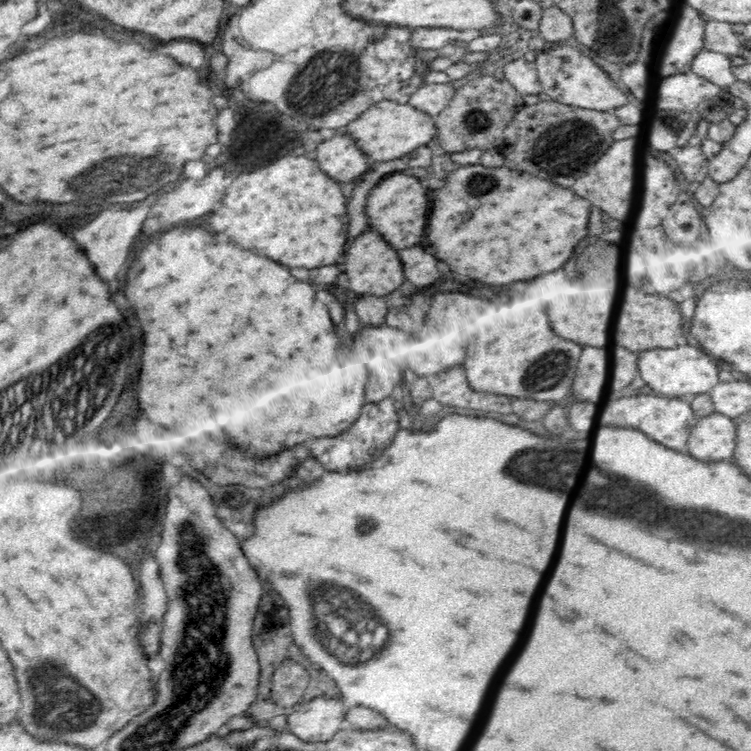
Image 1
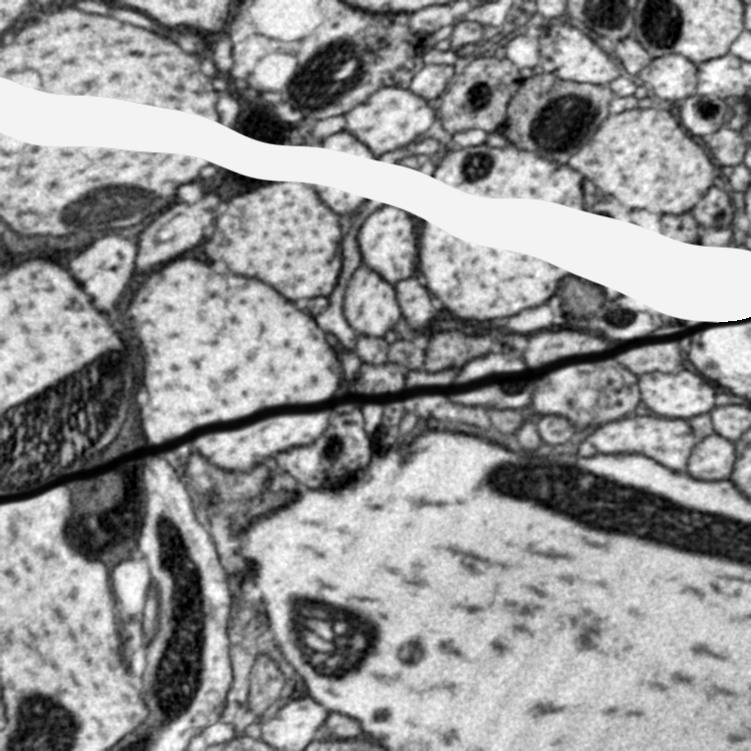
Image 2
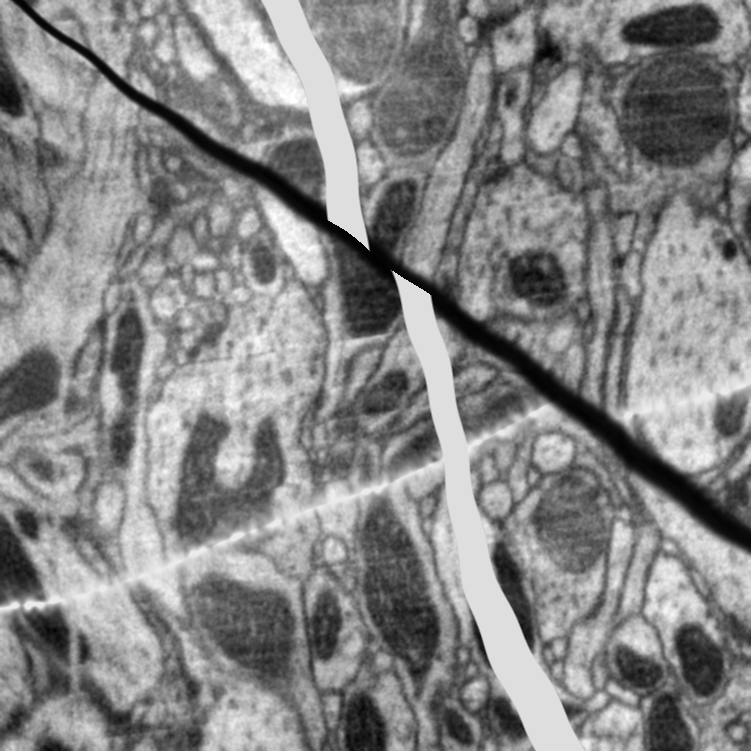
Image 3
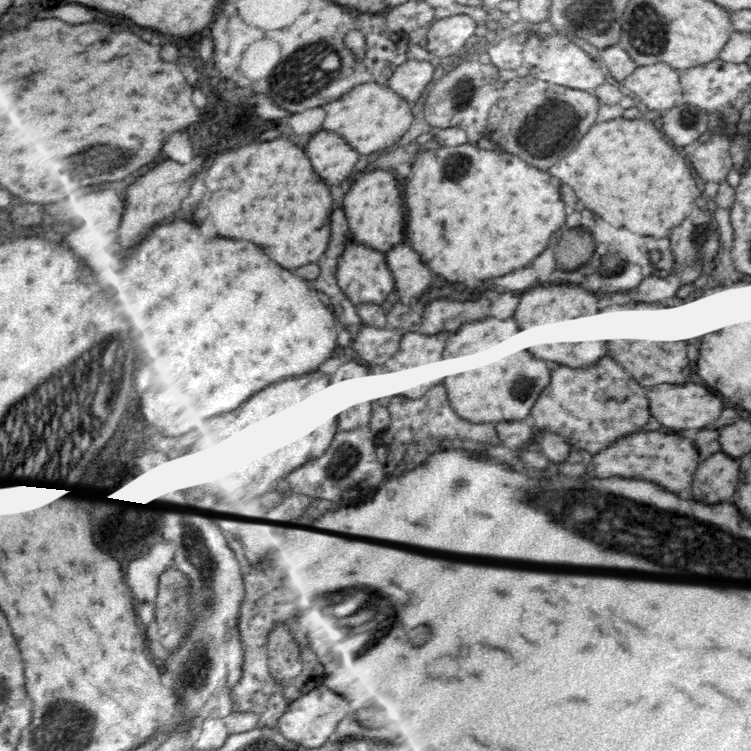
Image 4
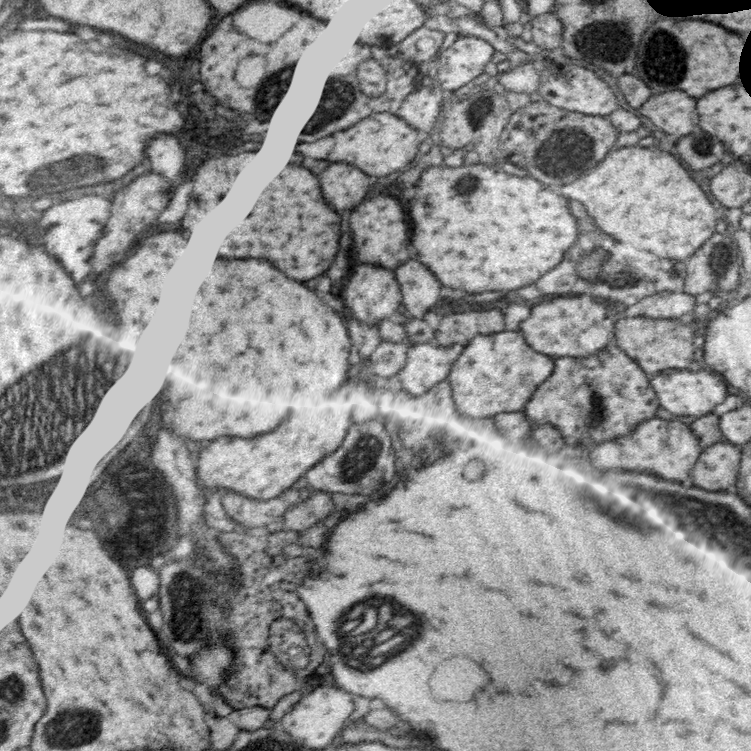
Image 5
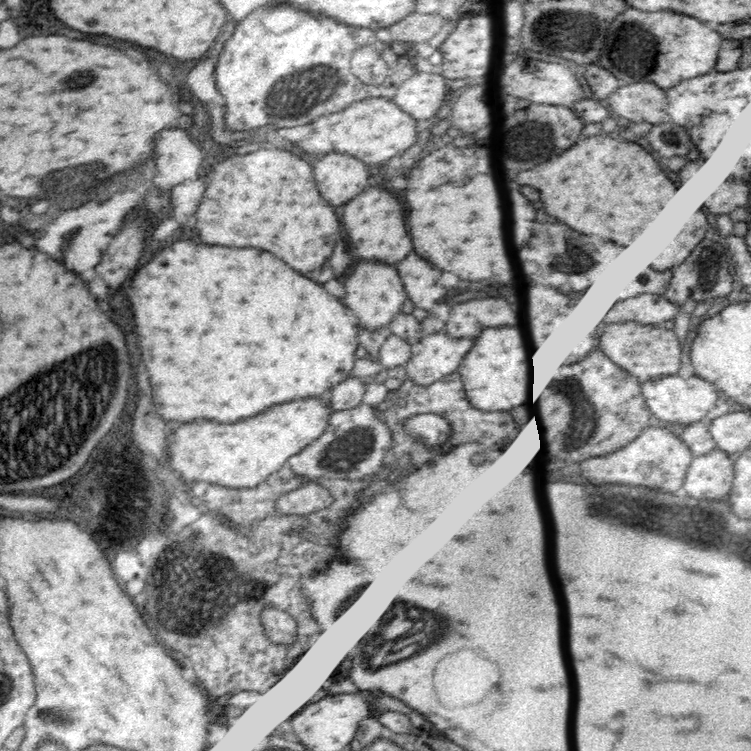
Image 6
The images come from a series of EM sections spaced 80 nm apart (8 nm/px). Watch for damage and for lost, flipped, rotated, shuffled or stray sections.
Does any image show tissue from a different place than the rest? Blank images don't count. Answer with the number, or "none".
3

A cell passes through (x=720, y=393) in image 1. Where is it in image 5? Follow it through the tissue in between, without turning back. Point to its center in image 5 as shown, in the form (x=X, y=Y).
(x=741, y=425)

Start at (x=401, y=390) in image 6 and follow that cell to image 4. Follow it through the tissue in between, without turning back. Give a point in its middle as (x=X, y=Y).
(x=412, y=422)

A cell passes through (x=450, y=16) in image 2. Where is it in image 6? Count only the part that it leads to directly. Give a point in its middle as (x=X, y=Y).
(x=418, y=28)

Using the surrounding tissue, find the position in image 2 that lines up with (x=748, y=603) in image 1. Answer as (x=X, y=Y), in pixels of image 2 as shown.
(x=750, y=610)

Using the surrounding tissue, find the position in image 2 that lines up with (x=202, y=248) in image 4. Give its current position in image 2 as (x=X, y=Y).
(x=210, y=289)

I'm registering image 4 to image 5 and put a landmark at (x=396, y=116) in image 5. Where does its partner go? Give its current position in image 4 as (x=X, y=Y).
(x=382, y=91)

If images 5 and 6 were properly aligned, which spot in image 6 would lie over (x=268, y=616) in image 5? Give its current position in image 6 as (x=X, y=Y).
(x=254, y=602)

